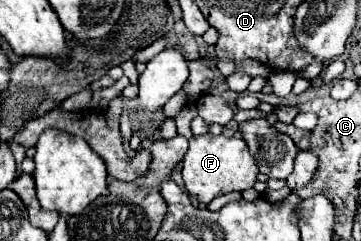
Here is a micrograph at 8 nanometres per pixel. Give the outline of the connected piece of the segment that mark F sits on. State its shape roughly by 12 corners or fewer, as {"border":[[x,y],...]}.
{"border":[[193,136],[183,182],[201,204],[253,188],[243,138]]}

